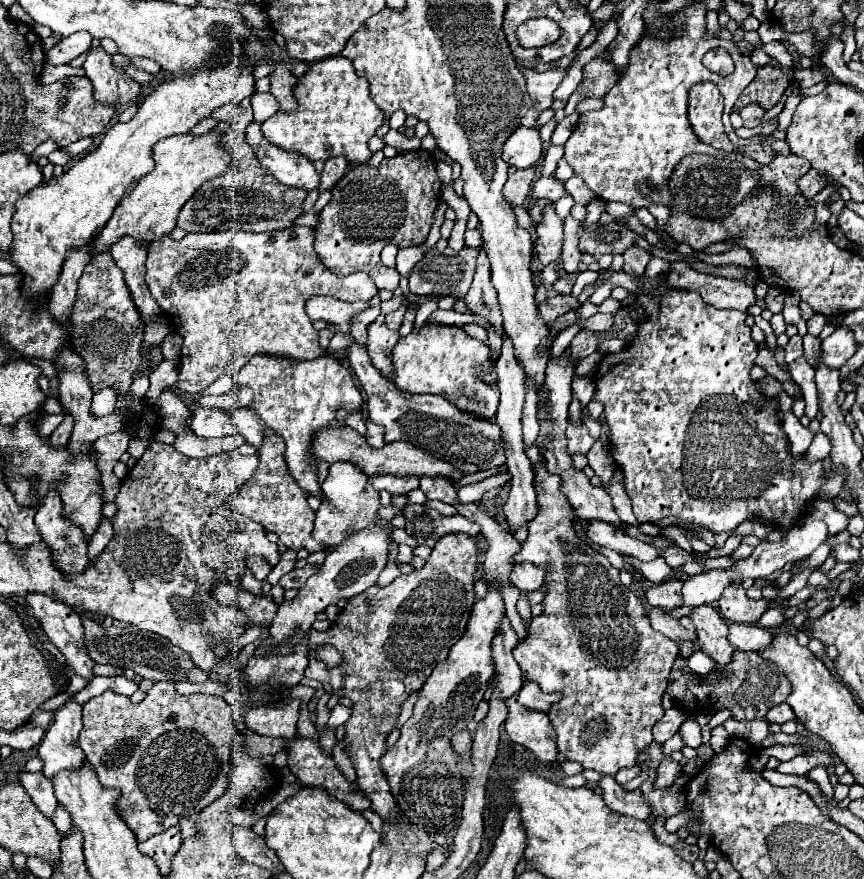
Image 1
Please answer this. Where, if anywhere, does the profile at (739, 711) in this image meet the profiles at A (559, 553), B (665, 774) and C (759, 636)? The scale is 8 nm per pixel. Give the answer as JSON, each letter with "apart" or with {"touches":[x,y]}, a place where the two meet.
{"A":{"touches":[669,672]},"B":"apart","C":{"touches":[746,650]}}

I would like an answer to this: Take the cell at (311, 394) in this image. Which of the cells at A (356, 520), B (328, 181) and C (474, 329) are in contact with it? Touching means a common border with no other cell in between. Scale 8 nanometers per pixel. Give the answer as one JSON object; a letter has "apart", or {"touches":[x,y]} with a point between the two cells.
{"A":{"touches":[323,493]},"B":"apart","C":"apart"}

